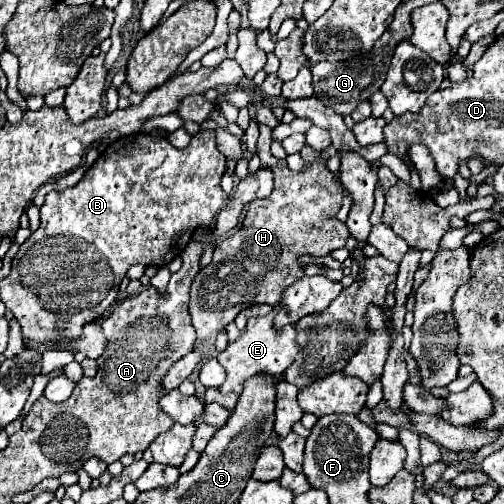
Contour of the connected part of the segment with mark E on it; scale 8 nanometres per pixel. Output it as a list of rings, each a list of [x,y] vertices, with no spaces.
[[[274,306],[274,312],[264,316],[264,318],[250,318],[246,332],[232,344],[228,344],[228,348],[218,354],[218,362],[224,366],[226,370],[226,380],[220,386],[222,394],[234,392],[234,394],[242,394],[242,384],[244,380],[252,378],[254,374],[260,372],[268,372],[274,376],[280,376],[296,358],[298,354],[298,346],[296,346],[296,334],[294,334],[294,326],[284,326],[280,332],[274,330],[274,314],[278,312],[278,306]]]

